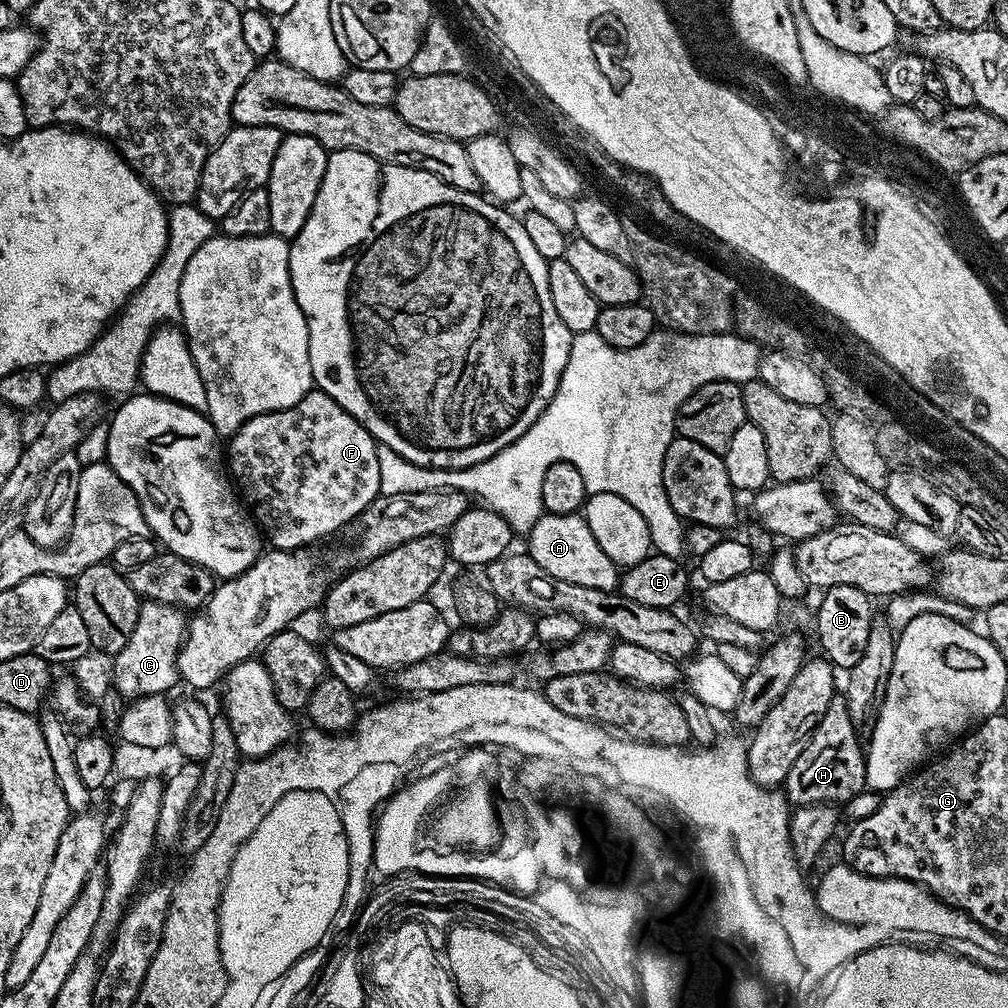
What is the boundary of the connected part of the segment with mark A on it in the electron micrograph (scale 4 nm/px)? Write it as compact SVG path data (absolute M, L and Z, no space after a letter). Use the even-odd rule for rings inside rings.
M541 515L540 521L534 525L531 532L527 533L526 540L528 540L527 555L532 556L534 562L538 562L538 566L542 566L542 570L546 570L546 574L550 574L562 582L574 582L574 586L594 586L594 590L617 591L621 577L618 565L608 557L606 550L602 550L602 546L598 546L598 538L594 538L594 534L588 523L584 521L583 515Z

